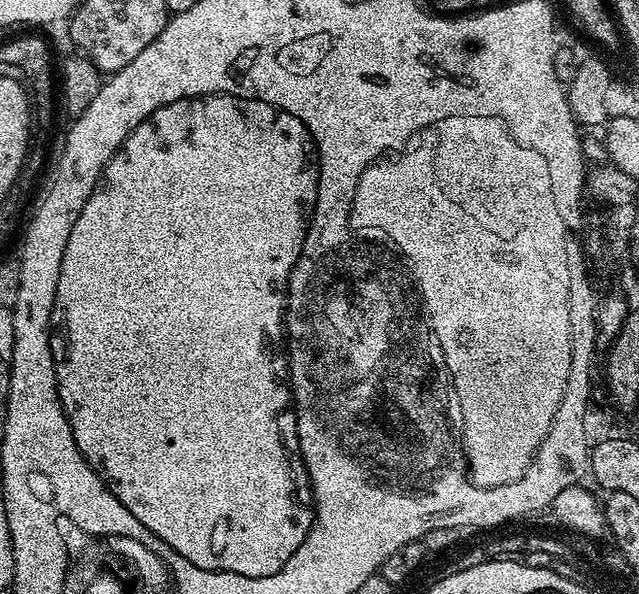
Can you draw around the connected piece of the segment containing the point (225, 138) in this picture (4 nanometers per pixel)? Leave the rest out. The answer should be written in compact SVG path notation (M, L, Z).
M207 93L204 97L187 97L178 99L174 103L166 103L158 107L138 127L132 129L132 133L124 142L122 147L106 163L104 174L100 176L100 182L94 187L90 199L86 199L86 207L82 207L82 215L70 230L70 240L66 242L66 251L62 255L62 271L58 275L58 287L54 295L54 307L52 308L52 358L56 364L56 385L60 388L60 402L64 408L66 419L74 431L74 443L78 443L78 451L86 459L86 463L104 481L104 485L146 527L152 532L153 538L161 546L172 549L182 559L194 563L194 567L202 567L206 571L215 573L237 573L247 577L269 577L282 567L286 567L286 559L302 547L302 539L312 526L314 516L314 502L312 499L312 483L308 479L308 472L302 463L292 465L292 457L297 456L300 440L296 437L296 414L290 408L292 390L286 378L289 376L288 355L286 352L286 330L283 326L284 314L286 312L286 294L288 291L288 276L292 274L294 263L298 263L300 252L304 246L304 240L308 234L312 209L316 205L318 195L318 179L320 178L320 163L316 151L316 143L313 141L310 131L294 115L274 107L270 103L260 101L257 97L235 97L232 93Z

